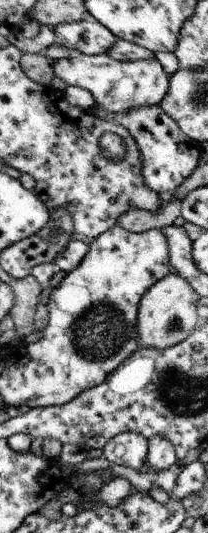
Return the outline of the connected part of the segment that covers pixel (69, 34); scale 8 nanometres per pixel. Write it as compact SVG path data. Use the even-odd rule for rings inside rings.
M97 20L62 23L54 26L53 30L57 44L65 45L69 49L77 49L81 54L91 56L109 51L116 42L113 33Z

